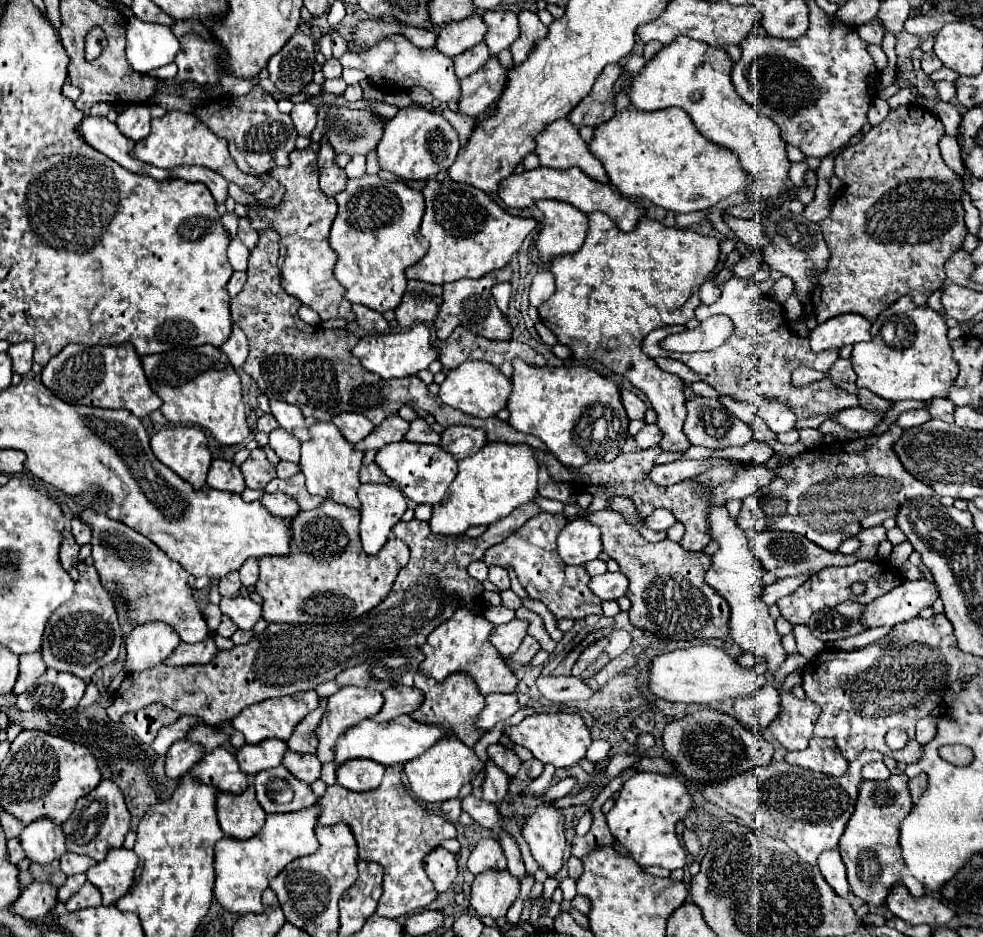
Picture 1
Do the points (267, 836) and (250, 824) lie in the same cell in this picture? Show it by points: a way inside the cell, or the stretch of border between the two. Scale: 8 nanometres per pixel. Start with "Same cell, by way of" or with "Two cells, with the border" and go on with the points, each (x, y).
Two cells, with the border (225, 836), (230, 836), (237, 840), (248, 840), (263, 828), (268, 815)

